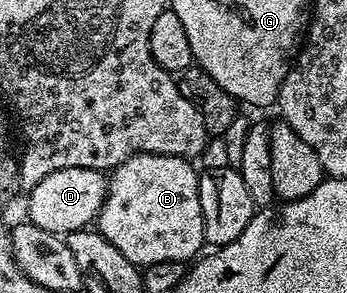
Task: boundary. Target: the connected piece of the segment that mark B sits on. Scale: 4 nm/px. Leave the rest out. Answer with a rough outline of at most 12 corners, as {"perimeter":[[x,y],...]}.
{"perimeter":[[148,152],[109,176],[98,232],[136,266],[205,248],[199,172]]}

